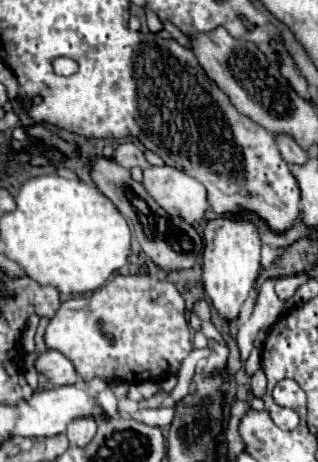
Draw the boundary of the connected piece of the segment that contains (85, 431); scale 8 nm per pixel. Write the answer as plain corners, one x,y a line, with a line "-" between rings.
76,418
68,424
66,430
66,436
74,446
86,446
94,438
94,434
96,434
94,418

